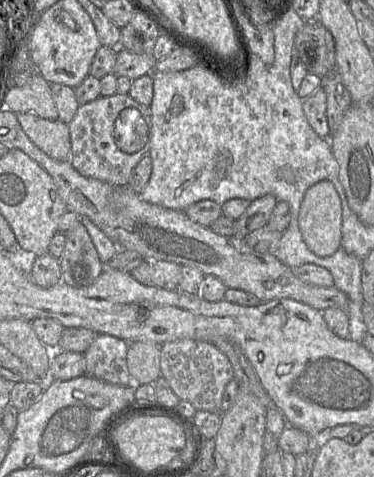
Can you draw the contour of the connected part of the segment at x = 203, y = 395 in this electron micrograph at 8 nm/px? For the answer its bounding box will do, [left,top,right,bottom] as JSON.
[160,339,234,414]

